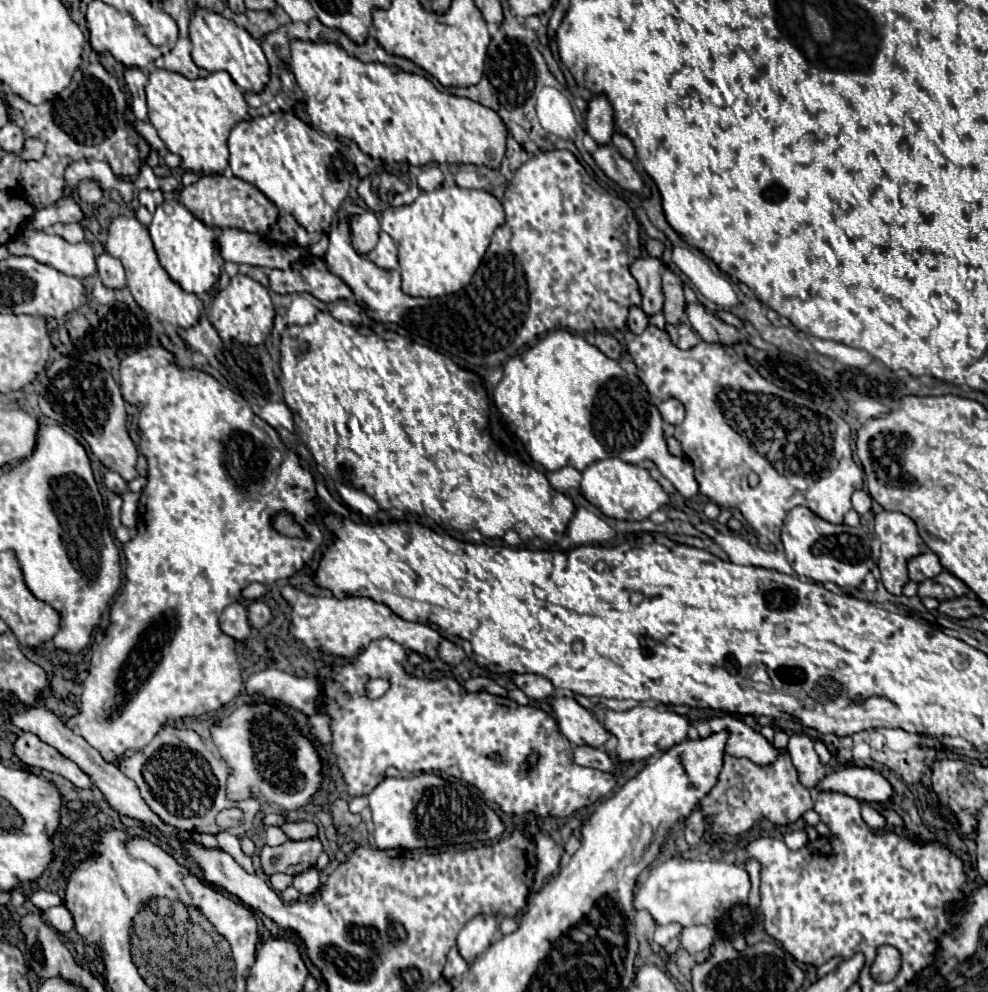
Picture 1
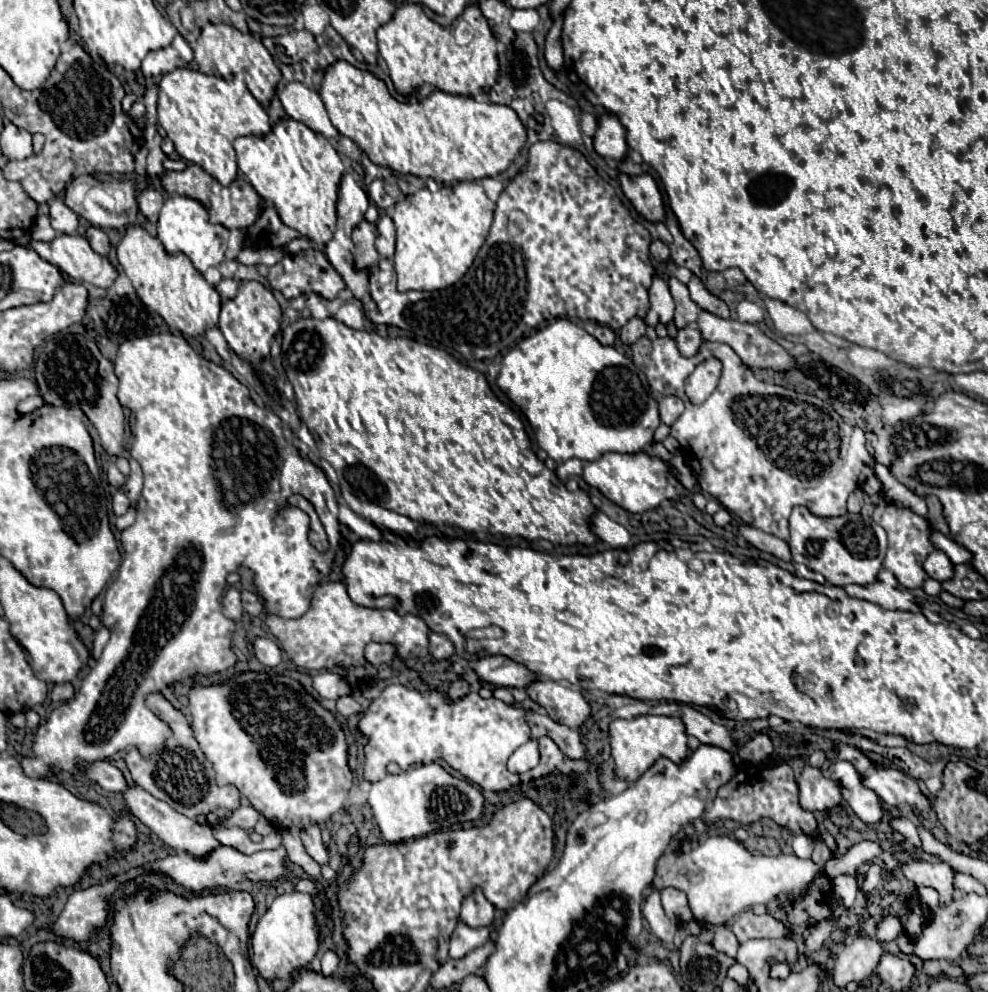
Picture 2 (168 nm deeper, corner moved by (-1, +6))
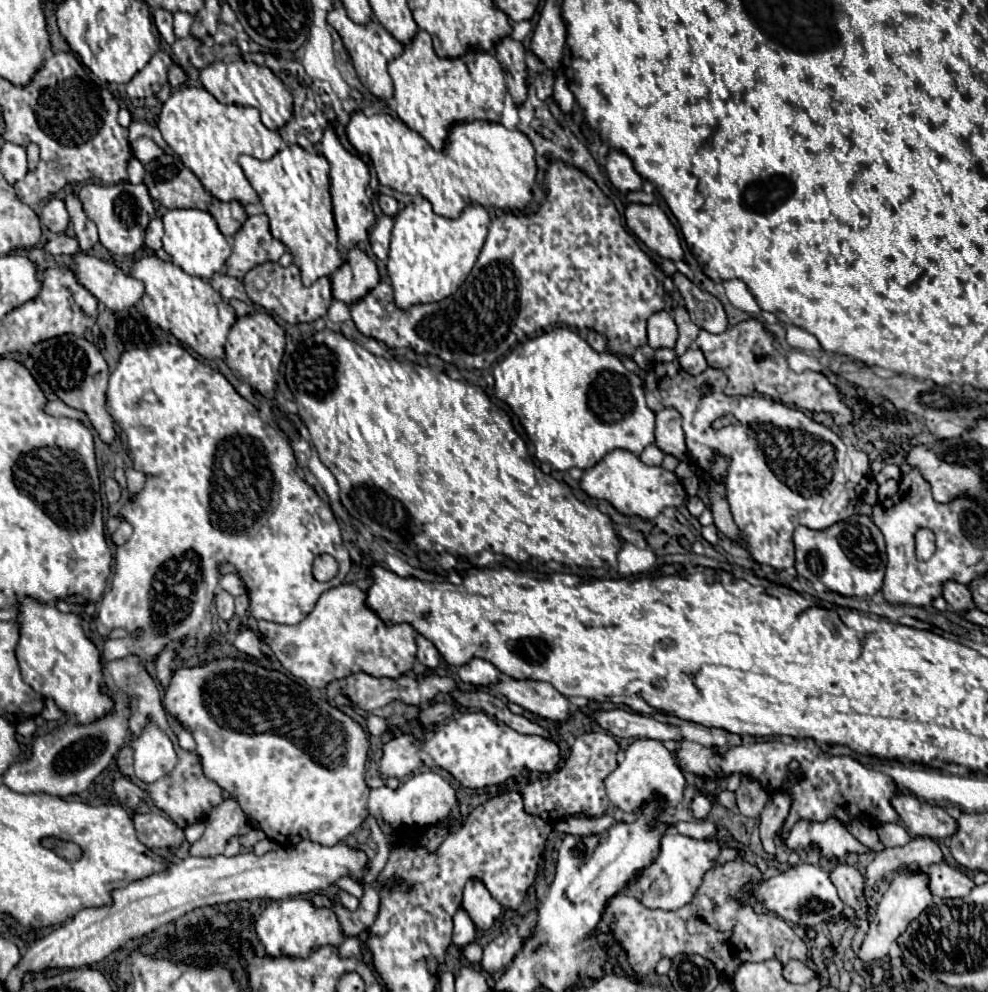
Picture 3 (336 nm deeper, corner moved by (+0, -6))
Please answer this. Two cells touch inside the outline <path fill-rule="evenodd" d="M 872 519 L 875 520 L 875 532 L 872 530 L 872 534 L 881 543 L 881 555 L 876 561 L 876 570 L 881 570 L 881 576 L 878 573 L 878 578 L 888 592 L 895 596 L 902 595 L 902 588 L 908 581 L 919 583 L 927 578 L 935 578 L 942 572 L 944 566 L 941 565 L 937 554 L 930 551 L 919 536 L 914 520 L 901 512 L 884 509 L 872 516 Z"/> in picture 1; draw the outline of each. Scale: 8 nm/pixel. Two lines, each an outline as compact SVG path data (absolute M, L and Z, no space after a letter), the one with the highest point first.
M882 510L878 514L872 516L875 520L875 532L872 534L879 539L881 543L881 555L876 561L876 570L881 570L881 576L878 573L879 581L883 583L886 590L895 594L895 596L902 595L902 588L909 581L907 560L919 554L930 551L930 548L923 542L918 533L918 527L915 521L903 515L898 511Z
M932 551L913 556L907 560L907 570L909 581L922 582L927 578L935 578L944 569L937 554Z

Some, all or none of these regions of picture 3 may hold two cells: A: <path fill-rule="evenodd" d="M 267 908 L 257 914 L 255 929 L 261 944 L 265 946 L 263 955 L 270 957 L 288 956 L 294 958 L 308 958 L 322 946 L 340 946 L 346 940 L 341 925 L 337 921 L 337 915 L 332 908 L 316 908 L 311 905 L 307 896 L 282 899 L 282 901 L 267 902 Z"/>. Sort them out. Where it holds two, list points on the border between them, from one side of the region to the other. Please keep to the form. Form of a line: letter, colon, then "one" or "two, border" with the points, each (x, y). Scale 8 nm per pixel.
A: one

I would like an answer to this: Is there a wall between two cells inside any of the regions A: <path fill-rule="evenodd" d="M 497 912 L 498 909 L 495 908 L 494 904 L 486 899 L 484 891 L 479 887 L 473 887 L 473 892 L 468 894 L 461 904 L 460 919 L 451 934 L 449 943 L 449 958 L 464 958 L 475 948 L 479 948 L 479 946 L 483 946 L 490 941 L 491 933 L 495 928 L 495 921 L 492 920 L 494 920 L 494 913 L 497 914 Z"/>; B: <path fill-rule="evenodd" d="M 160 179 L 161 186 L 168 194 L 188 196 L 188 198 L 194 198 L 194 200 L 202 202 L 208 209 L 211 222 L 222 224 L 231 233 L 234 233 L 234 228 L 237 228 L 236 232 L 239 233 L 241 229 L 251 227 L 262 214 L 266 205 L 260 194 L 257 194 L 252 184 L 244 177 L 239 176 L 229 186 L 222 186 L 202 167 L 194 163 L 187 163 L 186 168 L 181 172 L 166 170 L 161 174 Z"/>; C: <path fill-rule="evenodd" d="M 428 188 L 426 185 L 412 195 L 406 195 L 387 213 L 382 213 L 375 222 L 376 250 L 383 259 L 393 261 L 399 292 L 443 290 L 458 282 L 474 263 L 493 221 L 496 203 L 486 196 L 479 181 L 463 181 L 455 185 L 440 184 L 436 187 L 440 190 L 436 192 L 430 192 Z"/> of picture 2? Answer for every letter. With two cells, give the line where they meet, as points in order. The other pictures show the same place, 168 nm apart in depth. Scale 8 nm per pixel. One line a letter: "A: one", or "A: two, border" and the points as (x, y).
A: two, border (460, 919), (473, 927), (493, 925)
B: one
C: two, border (387, 212), (393, 222), (395, 232), (392, 259)

